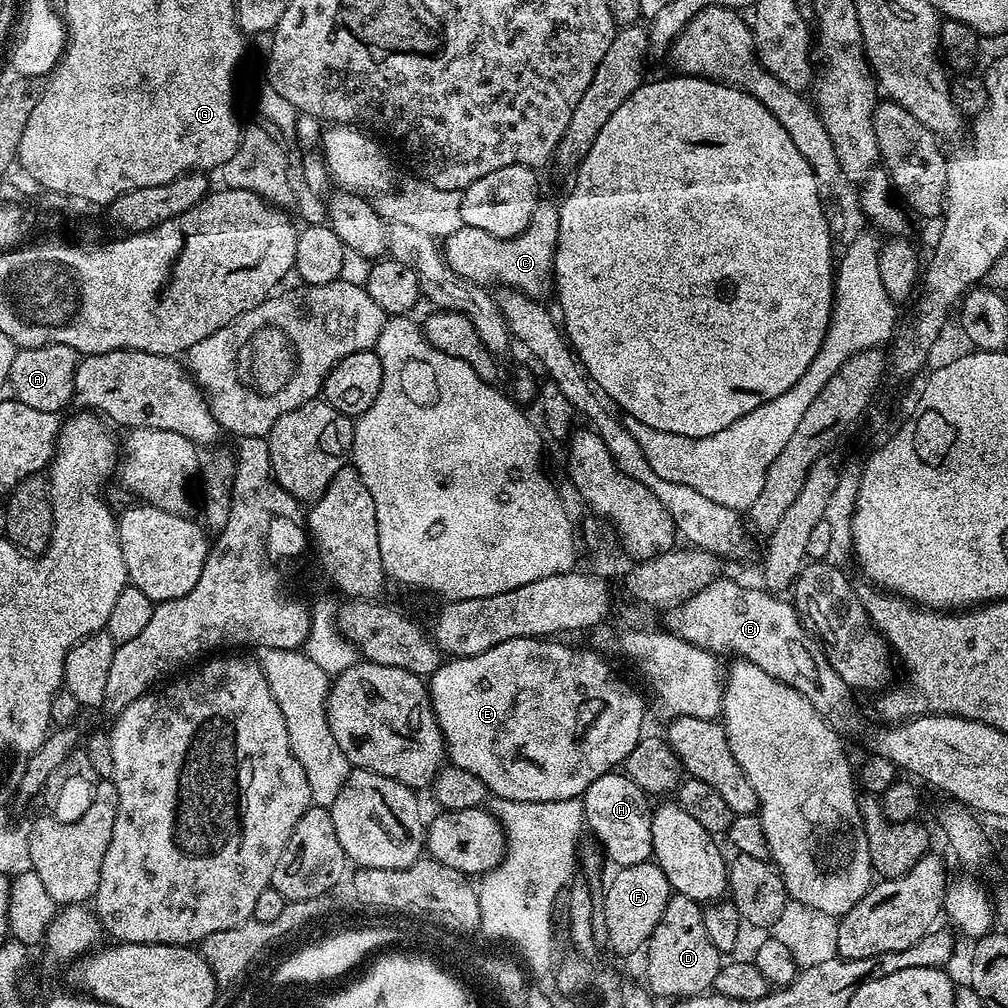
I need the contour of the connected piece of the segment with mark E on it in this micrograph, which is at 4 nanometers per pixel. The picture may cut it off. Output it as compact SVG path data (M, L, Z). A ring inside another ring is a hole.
M523 636L510 638L490 650L477 656L457 656L441 663L440 669L433 672L427 681L428 697L432 699L432 709L440 733L444 736L446 756L453 765L468 770L475 778L480 778L487 791L501 800L517 800L518 802L550 802L551 800L575 800L583 797L584 791L594 782L594 778L602 778L602 774L613 771L623 765L624 759L634 750L640 741L644 728L644 700L624 680L608 680L604 684L604 660L596 652L588 648L571 648L564 644L559 648L551 639Z

